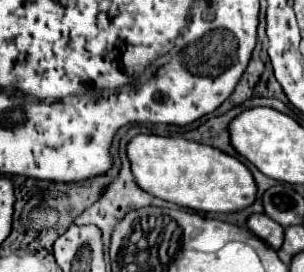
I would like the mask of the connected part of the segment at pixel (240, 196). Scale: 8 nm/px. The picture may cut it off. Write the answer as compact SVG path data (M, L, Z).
M136 135L128 143L126 153L136 185L180 207L208 213L232 213L246 209L256 199L256 183L248 167L236 157L216 151L216 147L182 137Z

